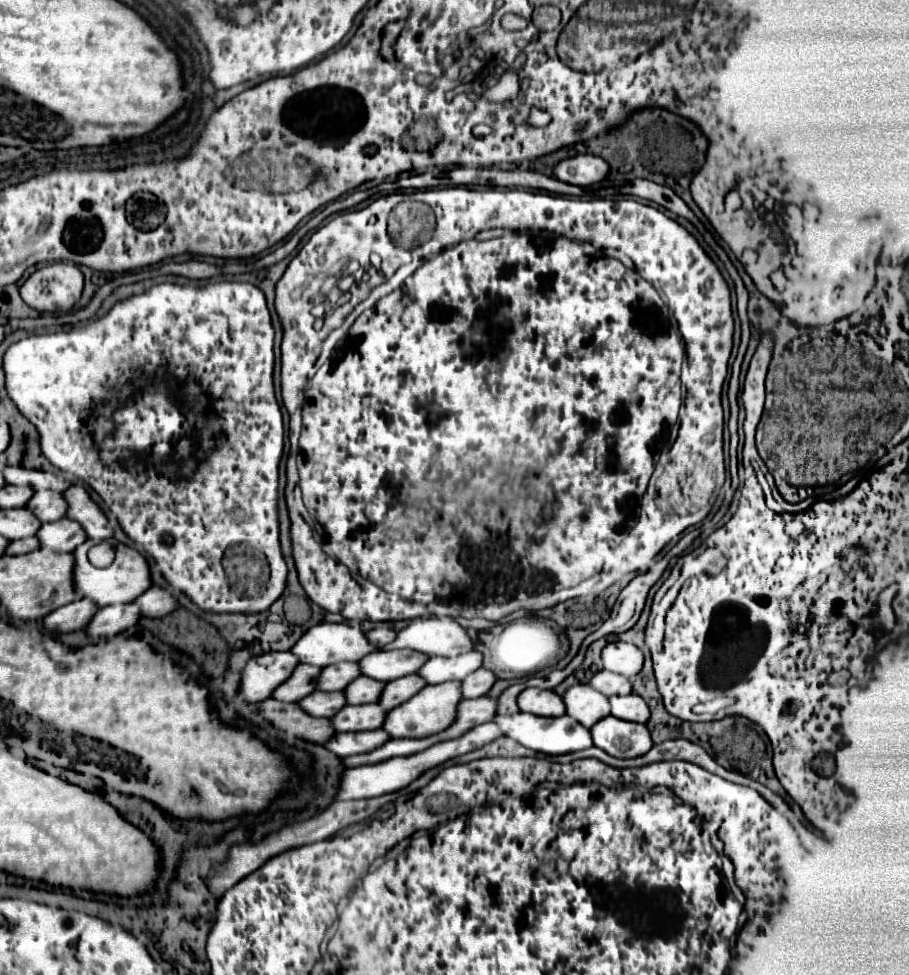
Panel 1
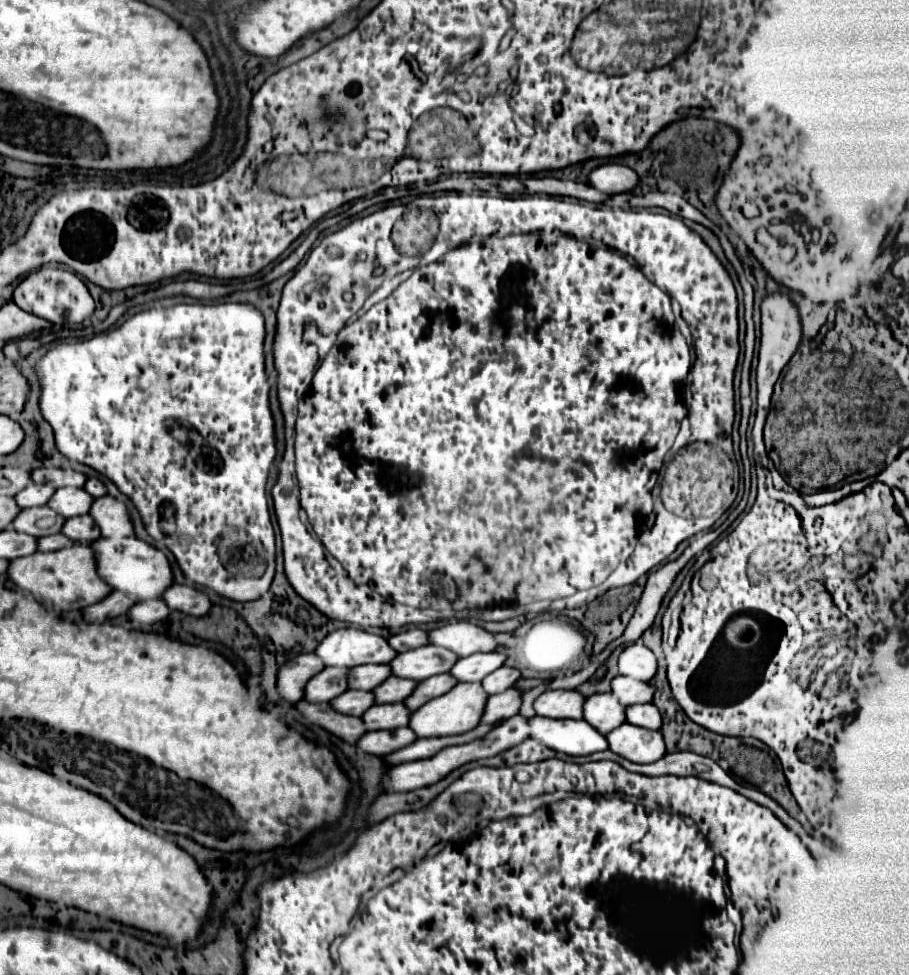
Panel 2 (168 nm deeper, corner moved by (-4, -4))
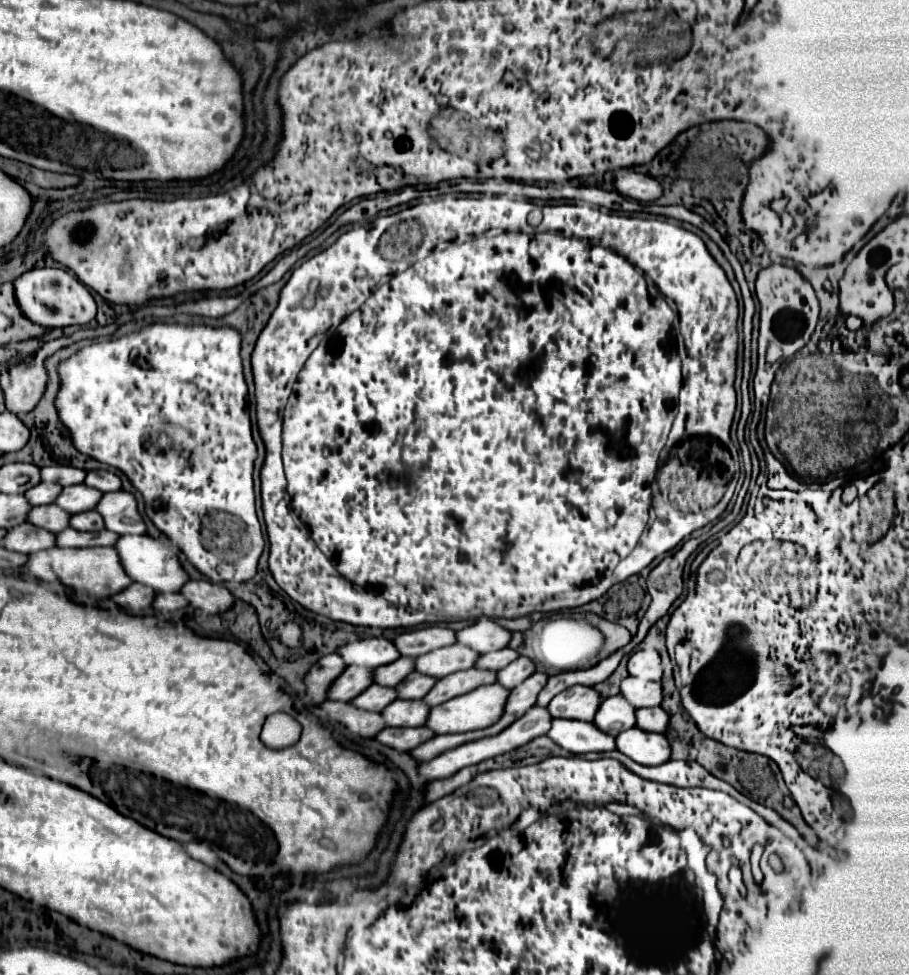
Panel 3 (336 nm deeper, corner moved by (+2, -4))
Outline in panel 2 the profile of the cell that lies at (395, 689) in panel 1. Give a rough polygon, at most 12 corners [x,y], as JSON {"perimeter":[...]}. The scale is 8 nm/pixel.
{"perimeter":[[448,673],[428,677],[404,699],[408,711],[456,685]]}

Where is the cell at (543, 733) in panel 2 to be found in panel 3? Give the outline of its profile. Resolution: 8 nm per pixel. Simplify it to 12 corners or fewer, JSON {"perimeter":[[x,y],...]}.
{"perimeter":[[554,719],[552,741],[574,755],[614,751],[594,723]]}

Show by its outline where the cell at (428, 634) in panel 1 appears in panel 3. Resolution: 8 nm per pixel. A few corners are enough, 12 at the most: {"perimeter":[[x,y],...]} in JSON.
{"perimeter":[[492,619],[458,631],[478,653],[504,649],[512,633]]}

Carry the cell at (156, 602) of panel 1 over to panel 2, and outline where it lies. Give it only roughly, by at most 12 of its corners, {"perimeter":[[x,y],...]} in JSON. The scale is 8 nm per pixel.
{"perimeter":[[170,585],[162,599],[172,611],[200,615],[208,597],[186,585]]}

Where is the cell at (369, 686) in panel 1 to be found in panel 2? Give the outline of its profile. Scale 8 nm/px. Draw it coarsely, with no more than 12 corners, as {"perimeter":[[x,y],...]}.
{"perimeter":[[388,677],[378,685],[376,703],[400,703],[416,681]]}

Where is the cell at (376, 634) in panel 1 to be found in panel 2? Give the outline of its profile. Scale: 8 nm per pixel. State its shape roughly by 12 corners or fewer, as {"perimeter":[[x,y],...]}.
{"perimeter":[[408,629],[388,639],[398,653],[428,643],[422,629]]}

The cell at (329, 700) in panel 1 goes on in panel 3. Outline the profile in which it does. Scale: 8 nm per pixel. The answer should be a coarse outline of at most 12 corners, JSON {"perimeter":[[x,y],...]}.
{"perimeter":[[370,685],[352,703],[358,709],[382,711],[398,699],[394,687]]}

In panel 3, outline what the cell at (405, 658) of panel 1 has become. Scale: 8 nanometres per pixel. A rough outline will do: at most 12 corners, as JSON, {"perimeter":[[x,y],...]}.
{"perimeter":[[454,643],[416,657],[416,671],[446,677],[480,653]]}

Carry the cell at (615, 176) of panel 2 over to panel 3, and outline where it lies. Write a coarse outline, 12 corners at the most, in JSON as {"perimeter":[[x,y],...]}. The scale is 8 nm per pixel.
{"perimeter":[[622,169],[616,189],[636,201],[662,197],[664,187],[648,175]]}

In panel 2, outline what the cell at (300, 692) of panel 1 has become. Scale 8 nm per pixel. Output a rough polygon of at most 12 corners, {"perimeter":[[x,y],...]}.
{"perimeter":[[324,667],[306,683],[304,701],[328,703],[346,691],[344,667]]}

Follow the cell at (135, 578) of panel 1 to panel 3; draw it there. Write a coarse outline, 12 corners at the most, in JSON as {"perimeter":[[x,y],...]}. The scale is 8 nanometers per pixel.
{"perimeter":[[122,535],[126,573],[158,593],[190,581],[164,541]]}

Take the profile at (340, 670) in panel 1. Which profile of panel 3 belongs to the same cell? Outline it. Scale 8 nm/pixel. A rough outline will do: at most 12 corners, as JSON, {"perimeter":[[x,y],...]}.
{"perimeter":[[412,657],[376,669],[376,683],[396,687],[414,671]]}

